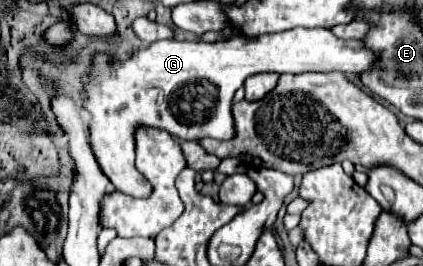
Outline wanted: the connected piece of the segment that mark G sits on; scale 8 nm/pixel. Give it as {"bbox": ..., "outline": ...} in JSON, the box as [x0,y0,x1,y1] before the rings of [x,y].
{"bbox":[85,27,375,199],"outline":[[[295,27],[283,33],[247,37],[237,35],[227,41],[155,41],[147,49],[133,53],[121,65],[109,63],[107,55],[97,55],[91,79],[85,87],[85,109],[93,119],[89,141],[103,173],[117,191],[147,199],[151,183],[135,167],[133,131],[139,125],[159,127],[177,139],[199,141],[203,137],[231,139],[235,135],[231,103],[239,87],[253,73],[307,73],[343,71],[361,73],[371,69],[375,53],[361,41],[337,39],[329,29]]]}

